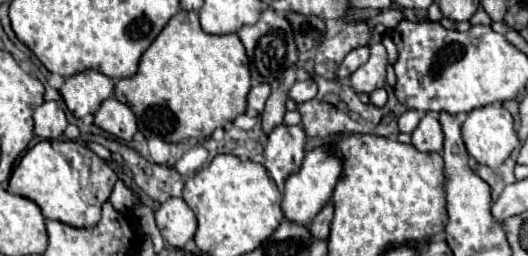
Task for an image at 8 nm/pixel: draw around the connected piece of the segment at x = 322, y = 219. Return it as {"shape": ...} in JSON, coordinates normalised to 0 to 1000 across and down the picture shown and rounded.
{"shape":[[[621,789],[621,797],[598,836],[598,852],[595,852],[591,875],[587,875],[587,906],[591,906],[595,930],[606,930],[606,938],[621,930],[629,844],[633,844],[633,797]]]}

